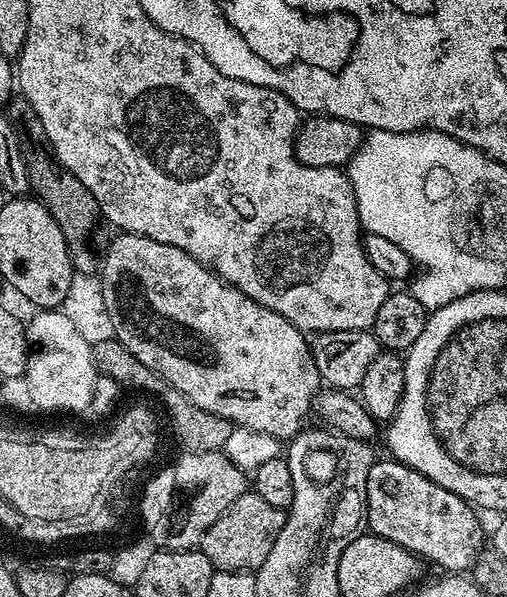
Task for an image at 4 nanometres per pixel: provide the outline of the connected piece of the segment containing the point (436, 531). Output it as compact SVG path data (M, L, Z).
M392 457L374 462L371 473L367 477L367 497L365 498L364 518L369 518L368 530L372 534L383 537L387 541L395 541L395 545L403 545L413 555L417 555L426 564L441 567L445 573L465 573L470 570L483 555L481 549L481 523L477 520L478 512L455 493L443 489L443 485L435 485L427 477L423 477L415 469L405 463L398 463Z

